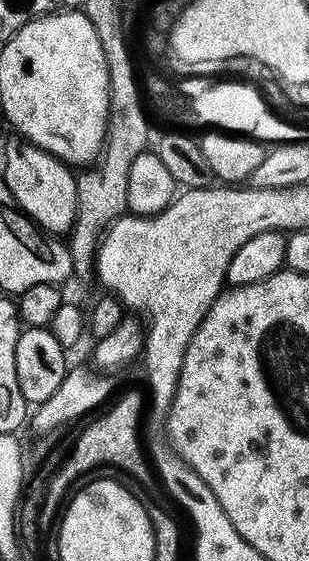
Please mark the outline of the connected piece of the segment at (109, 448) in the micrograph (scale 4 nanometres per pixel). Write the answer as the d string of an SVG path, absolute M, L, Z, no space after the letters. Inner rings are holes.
M136 391L126 392L116 404L113 402L107 408L109 411L105 415L97 414L95 416L97 419L77 437L72 452L69 450L65 454L63 463L57 467L56 472L48 481L48 489L44 493L44 506L40 508L41 520L47 521L52 518L55 520L58 508L65 502L66 496L69 494L68 486L72 482L75 484L79 481L82 473L95 472L96 467L117 467L118 470L133 475L140 483L146 482L150 477L153 478L154 471L146 458L145 448L144 451L140 448L140 410L146 407L145 396L141 395Z

